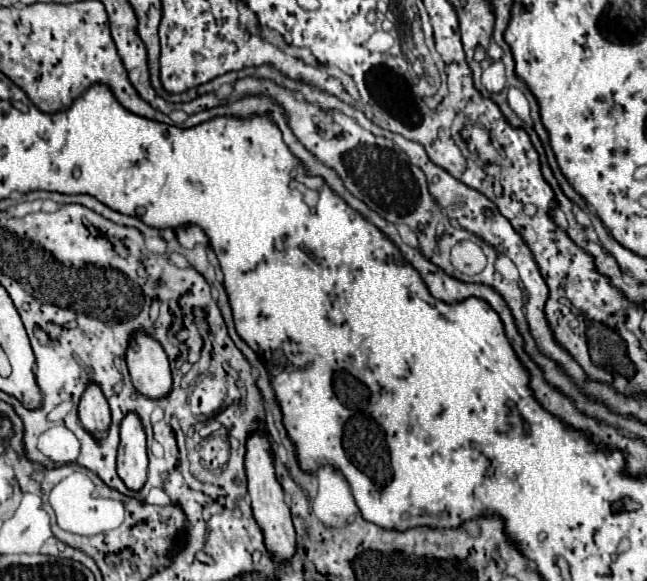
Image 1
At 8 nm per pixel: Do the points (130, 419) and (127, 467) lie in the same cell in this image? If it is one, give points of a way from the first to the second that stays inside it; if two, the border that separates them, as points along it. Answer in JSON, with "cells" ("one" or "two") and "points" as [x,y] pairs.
{"cells":"one","points":[[131,443]]}

